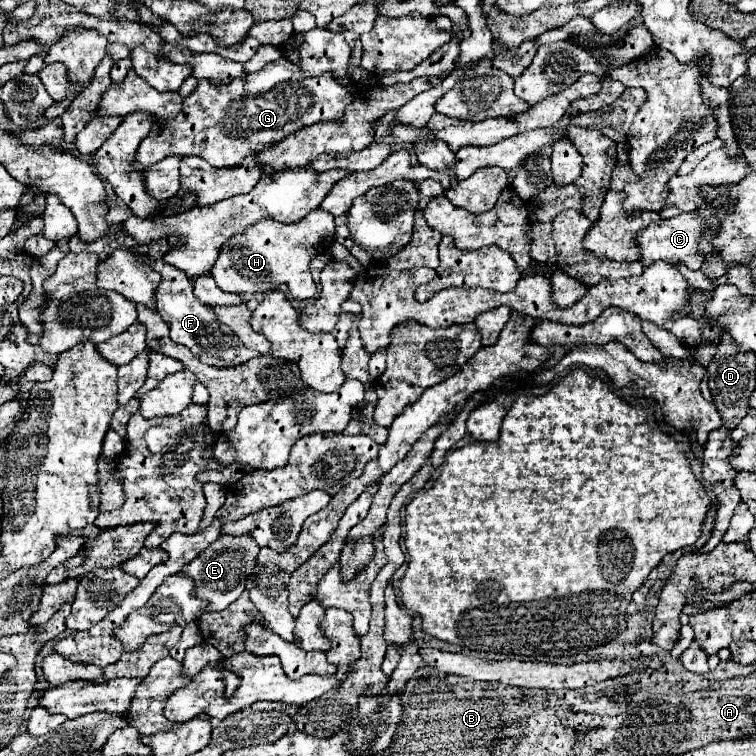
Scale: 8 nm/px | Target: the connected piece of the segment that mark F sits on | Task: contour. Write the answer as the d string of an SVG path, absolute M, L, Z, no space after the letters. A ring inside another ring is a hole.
M134 253L134 255L136 255L138 263L152 265L152 269L156 273L160 273L160 277L162 277L162 281L156 289L156 311L164 319L164 323L168 323L170 337L174 343L188 347L202 363L208 363L214 367L234 367L234 365L250 361L252 357L258 357L256 351L250 351L240 343L240 339L236 337L236 333L228 325L224 325L216 319L216 313L212 307L202 305L194 297L192 283L184 275L184 271L180 271L180 269L176 269L164 261L148 259L146 255L138 255L138 253Z

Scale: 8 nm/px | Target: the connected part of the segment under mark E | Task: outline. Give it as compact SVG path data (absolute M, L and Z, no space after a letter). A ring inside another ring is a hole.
M220 535L210 547L206 547L200 555L196 555L192 563L186 563L182 573L194 579L196 595L200 599L210 601L208 611L222 611L224 607L234 603L246 589L246 581L248 575L252 573L252 565L256 565L258 551L260 547L256 541L252 541L250 535L240 535L240 537Z

